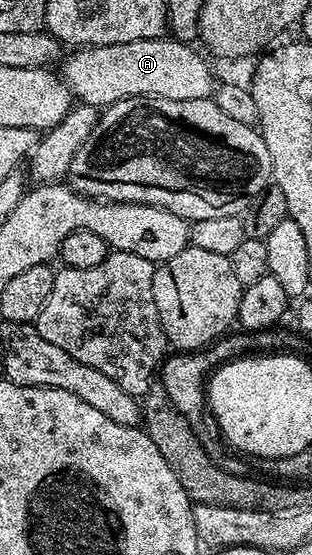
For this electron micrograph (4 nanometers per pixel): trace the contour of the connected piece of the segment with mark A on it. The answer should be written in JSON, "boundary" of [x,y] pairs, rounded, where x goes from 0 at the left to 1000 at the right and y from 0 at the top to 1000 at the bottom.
{"boundary":[[[551,67],[327,85],[263,85],[224,90],[224,99],[218,94],[205,101],[189,133],[208,144],[224,173],[276,193],[333,196],[378,186],[385,178],[667,178],[686,169],[689,144],[683,146],[683,135],[657,115],[660,101],[644,101],[619,88],[609,79]]]}

